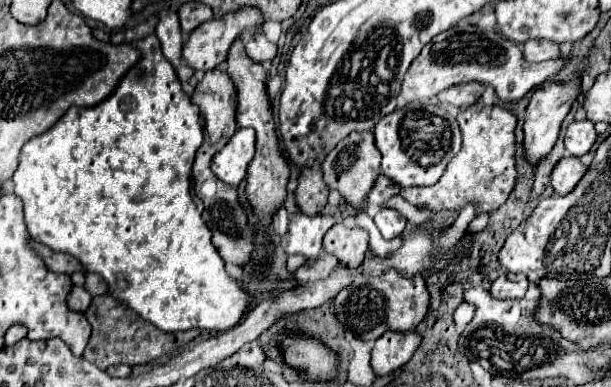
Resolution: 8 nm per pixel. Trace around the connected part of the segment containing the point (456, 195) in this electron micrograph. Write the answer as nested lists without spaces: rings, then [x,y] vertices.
[[[486,106],[482,110],[464,108],[458,112],[458,124],[462,130],[462,150],[450,160],[442,178],[432,186],[402,188],[400,194],[414,206],[426,206],[430,210],[454,210],[460,212],[466,206],[476,208],[476,216],[490,214],[502,206],[516,182],[514,166],[514,128],[516,116],[500,106]]]

